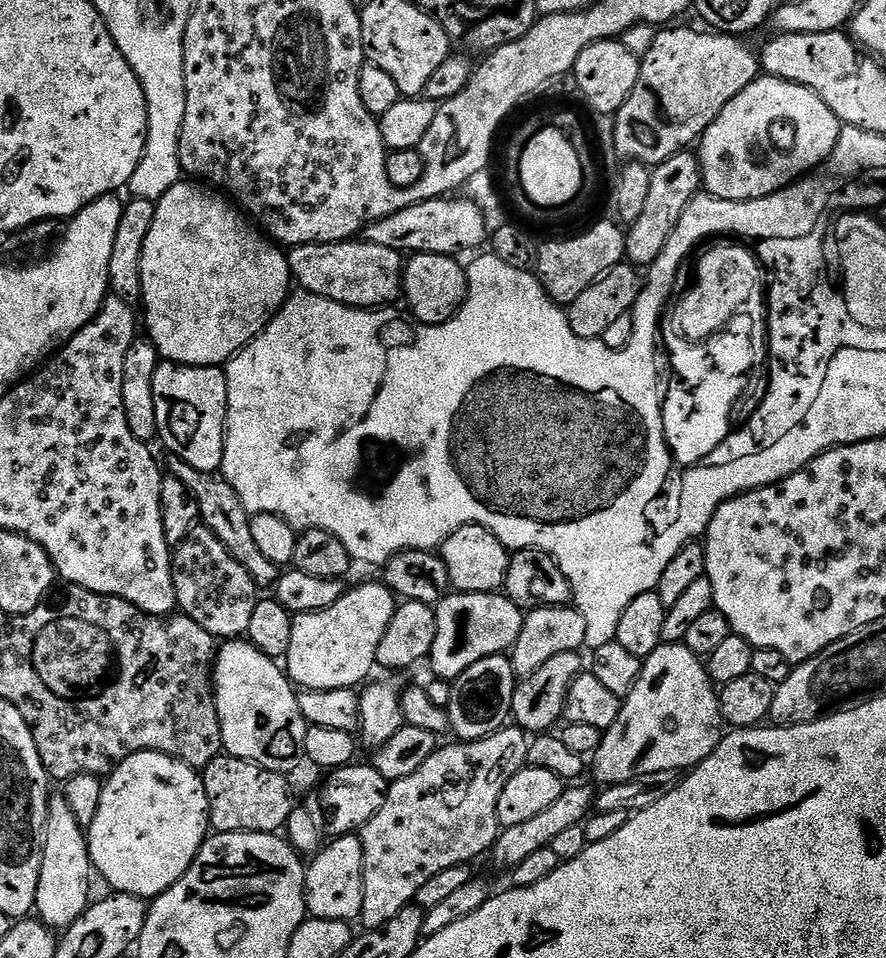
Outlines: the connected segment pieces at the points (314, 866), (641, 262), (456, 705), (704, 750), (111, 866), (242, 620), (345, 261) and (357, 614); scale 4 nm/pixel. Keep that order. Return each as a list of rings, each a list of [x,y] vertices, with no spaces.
[[[356,834],[337,836],[329,841],[311,857],[312,864],[310,860],[304,874],[307,915],[317,920],[359,921],[364,901],[362,842]]]
[[[692,150],[679,152],[670,159],[663,160],[651,169],[651,174],[650,190],[646,194],[646,206],[642,206],[642,214],[638,214],[636,221],[627,229],[624,242],[627,263],[640,270],[647,269],[656,261],[658,254],[662,254],[689,200],[702,188],[700,161],[697,153]]]
[[[507,655],[487,656],[482,662],[474,662],[461,676],[451,681],[450,702],[447,706],[448,723],[450,732],[457,741],[467,742],[470,740],[481,740],[498,730],[502,730],[508,723],[512,714],[512,703],[514,702],[514,690],[518,683],[518,677],[511,659]]]
[[[683,642],[663,643],[641,663],[638,682],[634,682],[634,690],[623,697],[614,726],[603,729],[598,750],[590,757],[590,772],[596,775],[597,785],[607,786],[630,782],[636,776],[655,772],[679,773],[680,768],[691,770],[707,761],[721,747],[725,736],[726,725],[720,709],[718,688],[708,677],[705,661],[695,656]]]
[[[135,752],[103,781],[98,814],[86,829],[92,867],[113,893],[151,901],[186,874],[210,835],[203,775],[157,752]]]
[[[197,526],[172,552],[172,581],[176,591],[176,607],[183,615],[190,617],[202,630],[227,642],[243,637],[254,615],[258,599],[256,583],[250,578],[246,566],[238,562],[222,546],[209,528]]]
[[[309,242],[292,248],[287,257],[292,279],[303,291],[330,298],[347,308],[380,310],[401,299],[406,260],[401,253],[386,250],[386,246],[367,242]]]
[[[376,582],[349,587],[344,596],[326,610],[299,613],[292,621],[294,634],[290,634],[290,650],[286,657],[288,679],[301,689],[323,692],[363,685],[373,675],[372,668],[377,667],[378,642],[382,642],[382,634],[386,634],[386,626],[390,626],[390,618],[394,618],[397,607],[398,600],[392,591],[383,582]]]

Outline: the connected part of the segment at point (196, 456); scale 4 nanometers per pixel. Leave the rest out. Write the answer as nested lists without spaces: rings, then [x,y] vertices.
[[[162,362],[156,367],[154,374],[154,406],[158,414],[158,440],[164,443],[166,447],[172,451],[171,455],[177,460],[186,462],[190,466],[194,466],[194,470],[202,470],[203,472],[219,473],[224,467],[224,434],[228,427],[228,374],[223,367],[213,366],[211,368],[199,368],[198,366],[190,366],[189,364],[174,364],[171,362]]]

